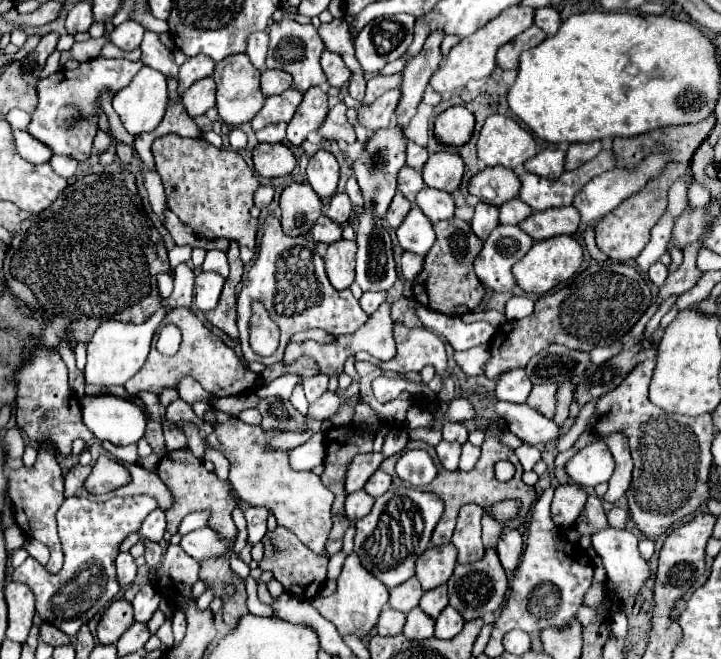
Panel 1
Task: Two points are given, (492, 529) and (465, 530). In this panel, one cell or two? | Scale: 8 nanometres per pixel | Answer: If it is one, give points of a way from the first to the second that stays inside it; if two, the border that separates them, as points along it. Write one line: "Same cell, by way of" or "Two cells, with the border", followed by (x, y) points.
Two cells, with the border (452, 543), (452, 535), (460, 509), (465, 504), (475, 503), (484, 508), (485, 511), (482, 517), (482, 541), (486, 549)

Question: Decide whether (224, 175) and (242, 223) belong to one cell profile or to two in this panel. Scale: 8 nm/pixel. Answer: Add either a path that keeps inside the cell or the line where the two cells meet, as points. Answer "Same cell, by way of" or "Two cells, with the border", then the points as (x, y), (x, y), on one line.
Same cell, by way of (234, 207)

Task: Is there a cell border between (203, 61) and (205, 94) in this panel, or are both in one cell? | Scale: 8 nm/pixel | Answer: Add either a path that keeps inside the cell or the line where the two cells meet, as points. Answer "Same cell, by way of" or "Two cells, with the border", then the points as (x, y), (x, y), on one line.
Two cells, with the border (179, 96), (183, 95), (183, 92), (185, 92), (187, 88), (190, 88), (191, 84), (194, 84), (197, 80), (212, 76)

